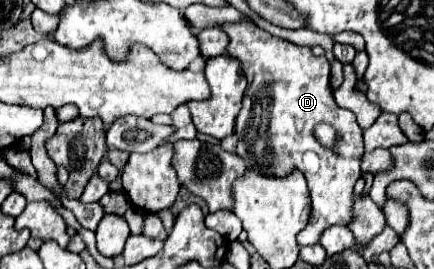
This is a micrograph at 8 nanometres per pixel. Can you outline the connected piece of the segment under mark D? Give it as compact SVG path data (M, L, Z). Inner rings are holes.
M247 19L223 23L221 29L229 37L227 55L241 61L253 97L251 103L243 103L237 117L237 155L261 175L287 177L293 169L305 175L313 211L308 224L297 235L297 241L299 245L315 245L327 227L349 225L353 219L353 185L361 177L359 165L363 155L361 127L351 111L337 107L329 83L329 61L323 55L315 57L309 47L299 47L273 37ZM265 85L267 101L255 99L261 97ZM321 121L337 127L337 153L325 151L313 137L313 127Z

